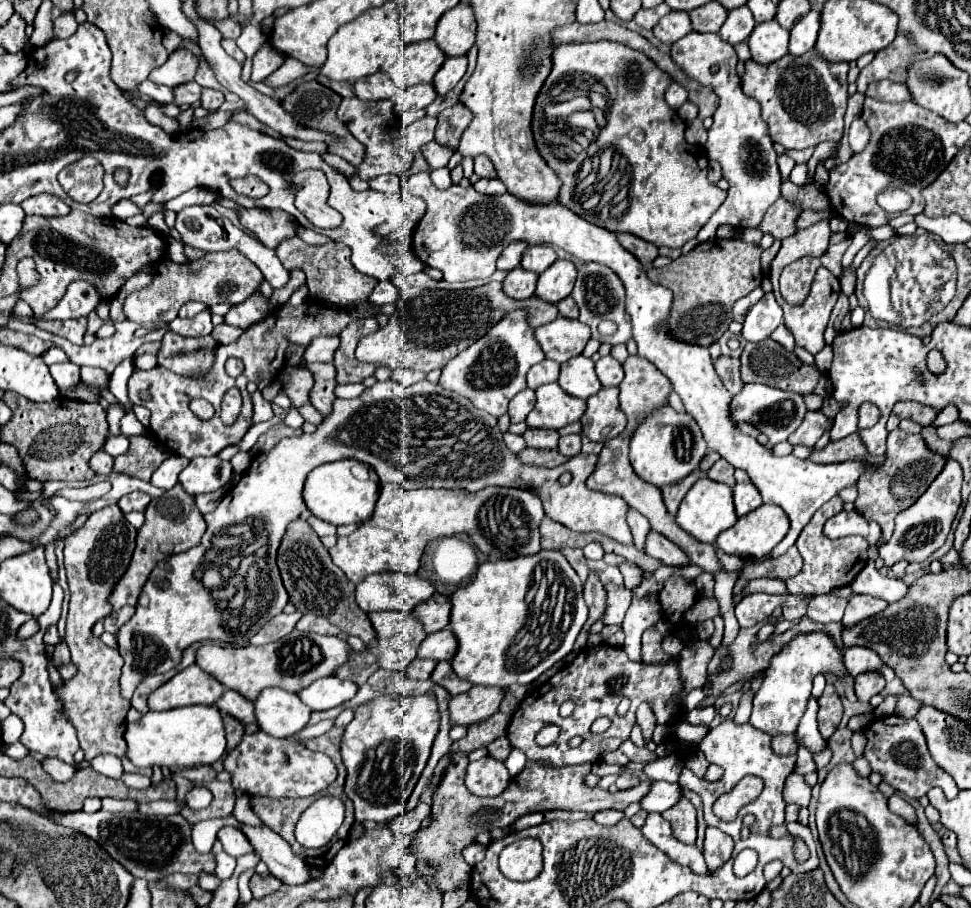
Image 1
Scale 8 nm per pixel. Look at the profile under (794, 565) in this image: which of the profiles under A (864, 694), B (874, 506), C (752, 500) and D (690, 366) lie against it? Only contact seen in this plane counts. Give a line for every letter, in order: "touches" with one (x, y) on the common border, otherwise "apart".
A: apart
B: apart
C: apart
D: touches (783, 553)

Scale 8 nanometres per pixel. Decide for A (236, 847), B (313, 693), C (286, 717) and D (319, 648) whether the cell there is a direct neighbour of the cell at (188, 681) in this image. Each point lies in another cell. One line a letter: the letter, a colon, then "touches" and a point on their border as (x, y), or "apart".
A: apart
B: apart
C: apart
D: touches (210, 675)

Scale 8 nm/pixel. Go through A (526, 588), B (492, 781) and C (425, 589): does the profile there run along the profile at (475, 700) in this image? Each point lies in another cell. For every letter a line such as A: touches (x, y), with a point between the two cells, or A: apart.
A: touches (489, 685)
B: apart
C: apart

